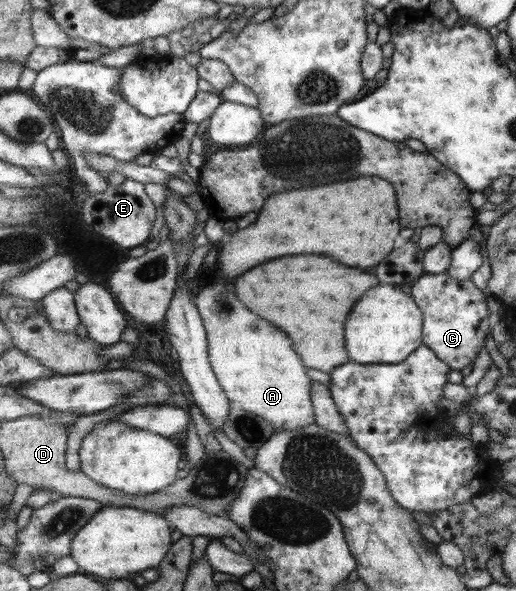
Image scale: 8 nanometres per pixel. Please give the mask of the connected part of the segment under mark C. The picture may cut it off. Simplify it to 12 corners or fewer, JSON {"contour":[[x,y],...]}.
{"contour":[[424,274],[412,293],[424,345],[451,369],[478,358],[488,297],[471,279]]}

